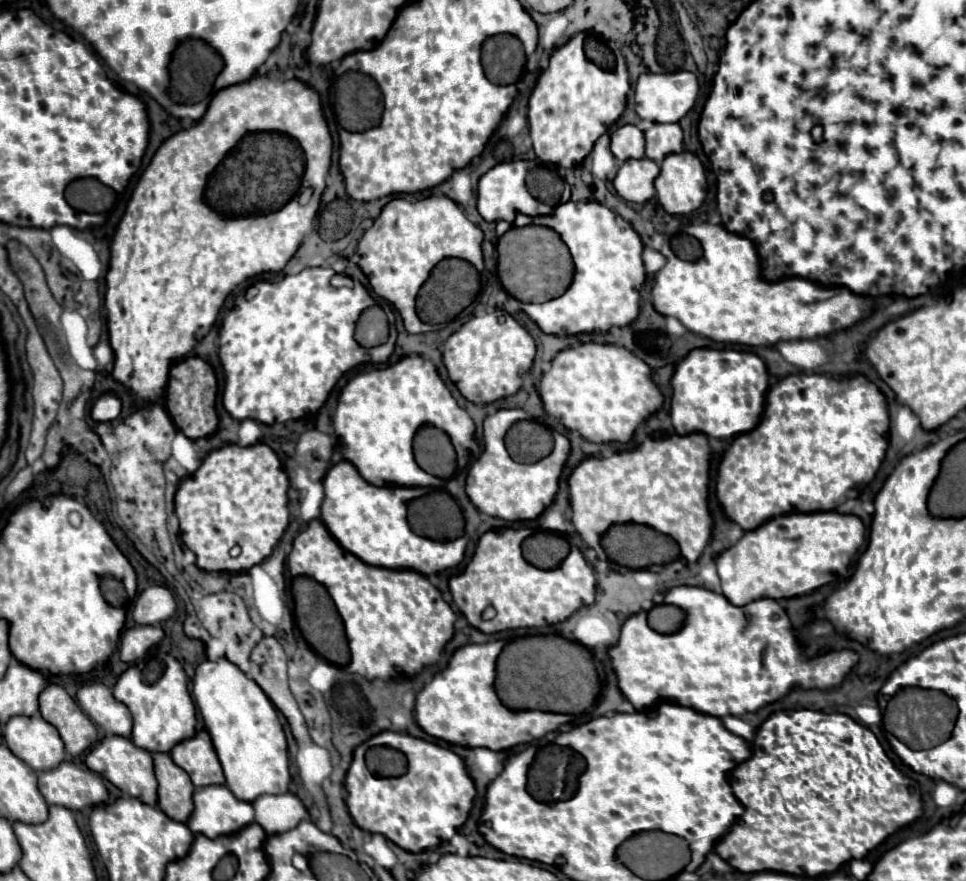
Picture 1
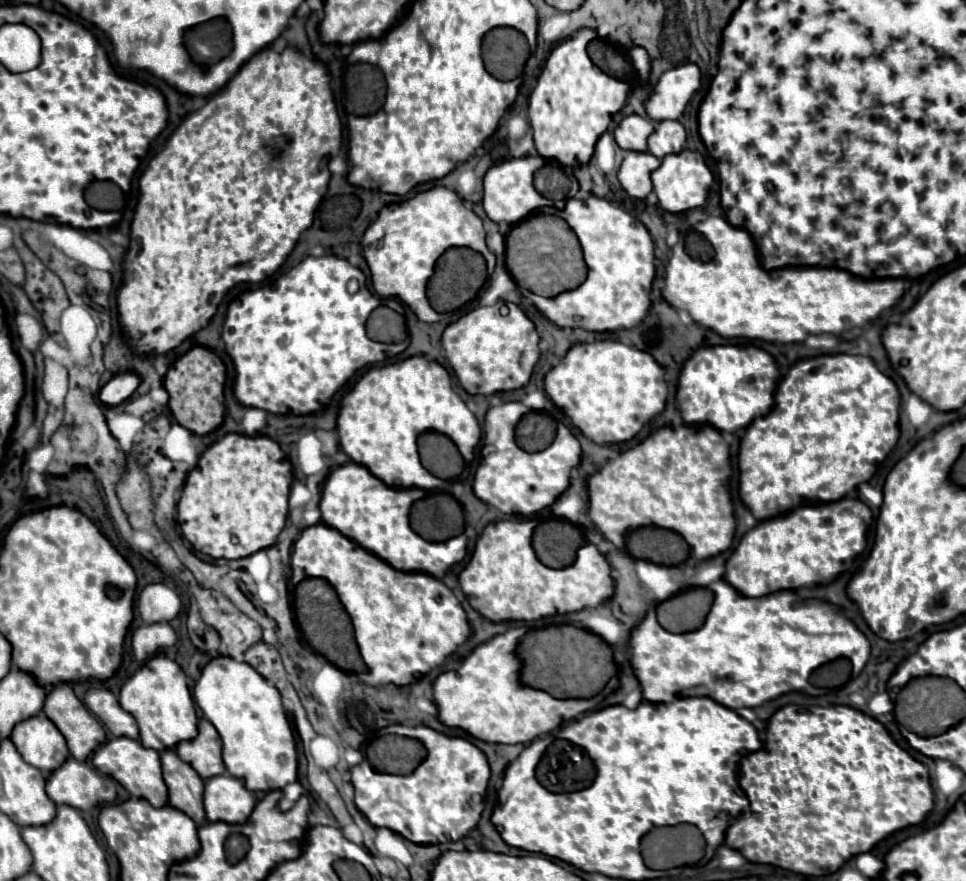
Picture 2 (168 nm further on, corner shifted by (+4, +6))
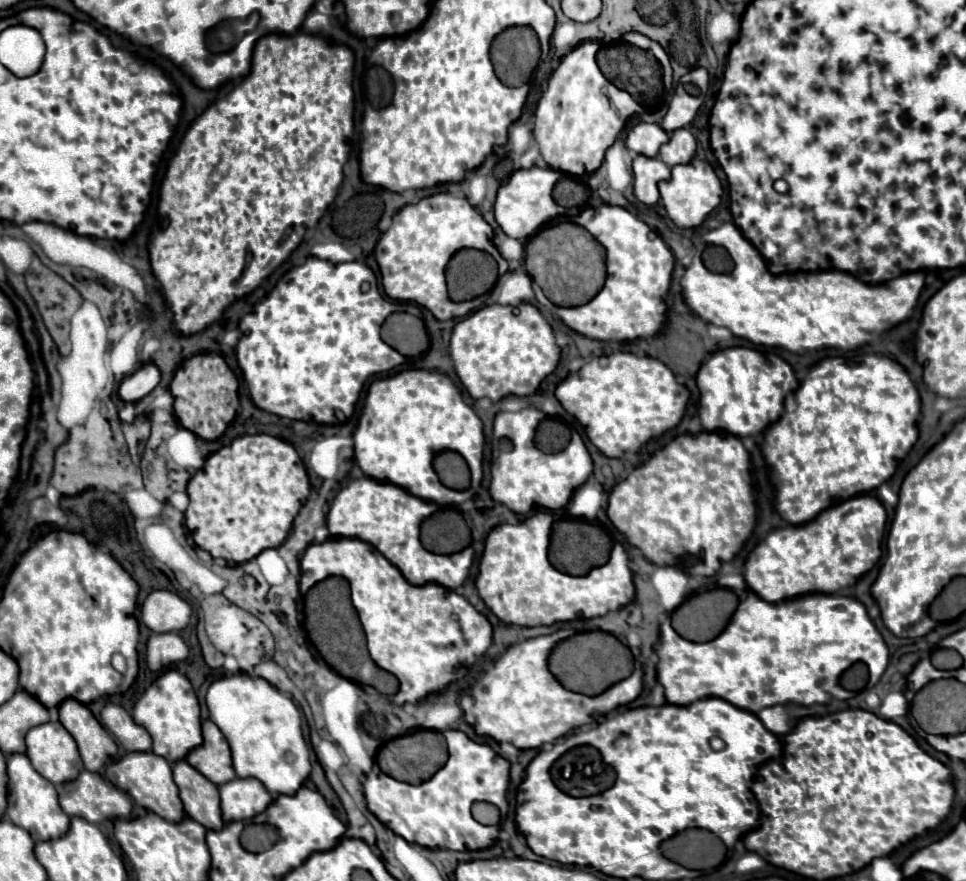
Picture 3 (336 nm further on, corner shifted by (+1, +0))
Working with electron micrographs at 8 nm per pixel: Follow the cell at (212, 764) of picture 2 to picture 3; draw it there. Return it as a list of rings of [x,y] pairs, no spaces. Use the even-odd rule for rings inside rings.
[[[212,721],[202,723],[202,735],[204,735],[204,743],[192,749],[186,761],[216,785],[232,781],[236,773],[232,769],[230,749],[224,735]]]

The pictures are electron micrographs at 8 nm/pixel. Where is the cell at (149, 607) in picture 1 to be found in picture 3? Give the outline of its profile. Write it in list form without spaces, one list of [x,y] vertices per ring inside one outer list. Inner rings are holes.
[[[152,591],[142,605],[142,621],[154,633],[184,629],[190,613],[190,605],[172,591]]]

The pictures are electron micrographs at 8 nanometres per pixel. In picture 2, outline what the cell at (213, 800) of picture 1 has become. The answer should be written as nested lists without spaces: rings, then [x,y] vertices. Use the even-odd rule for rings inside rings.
[[[217,775],[205,781],[205,811],[209,821],[245,823],[257,805],[257,795],[245,787],[243,779]]]

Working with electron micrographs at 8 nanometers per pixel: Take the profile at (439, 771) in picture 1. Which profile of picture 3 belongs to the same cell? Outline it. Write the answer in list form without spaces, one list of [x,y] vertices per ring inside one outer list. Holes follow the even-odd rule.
[[[444,731],[444,739],[448,739],[448,763],[436,771],[428,783],[420,783],[420,787],[384,775],[375,764],[364,783],[366,805],[380,823],[404,837],[408,843],[452,851],[484,849],[498,837],[500,829],[474,821],[470,807],[474,801],[486,801],[501,806],[502,812],[508,812],[506,789],[510,765],[494,749],[474,743],[462,731]]]

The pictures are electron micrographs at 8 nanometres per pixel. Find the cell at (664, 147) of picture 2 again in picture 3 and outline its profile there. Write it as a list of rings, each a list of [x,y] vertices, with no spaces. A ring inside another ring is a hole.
[[[676,129],[670,133],[670,141],[660,147],[658,159],[664,161],[668,167],[688,163],[694,157],[696,151],[696,139],[688,129]]]

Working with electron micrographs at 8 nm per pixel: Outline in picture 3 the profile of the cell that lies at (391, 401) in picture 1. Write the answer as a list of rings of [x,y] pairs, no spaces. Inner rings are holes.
[[[406,369],[392,377],[376,379],[368,387],[366,403],[362,409],[362,415],[358,419],[358,425],[354,429],[354,461],[360,465],[364,475],[392,483],[420,499],[434,501],[440,505],[460,505],[462,501],[470,499],[474,491],[480,487],[482,481],[482,451],[484,451],[484,433],[482,433],[482,421],[478,419],[475,410],[462,401],[462,395],[458,387],[440,371],[428,371],[428,369]],[[438,451],[456,451],[460,453],[472,473],[472,485],[466,491],[454,491],[440,483],[438,475],[432,469],[434,453]]]

